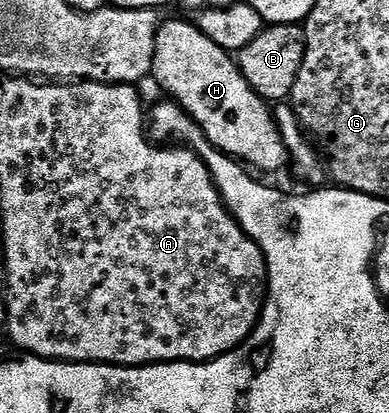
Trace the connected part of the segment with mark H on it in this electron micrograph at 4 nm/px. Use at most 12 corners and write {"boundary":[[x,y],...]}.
{"boundary":[[196,22],[158,26],[151,75],[214,149],[287,163],[270,104]]}

